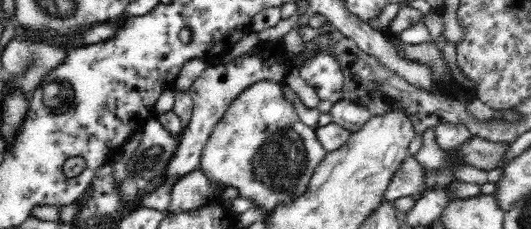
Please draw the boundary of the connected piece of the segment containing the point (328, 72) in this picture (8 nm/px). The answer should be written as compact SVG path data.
M321 51L305 60L299 69L300 77L313 87L319 99L332 103L342 99L344 75L335 58Z

